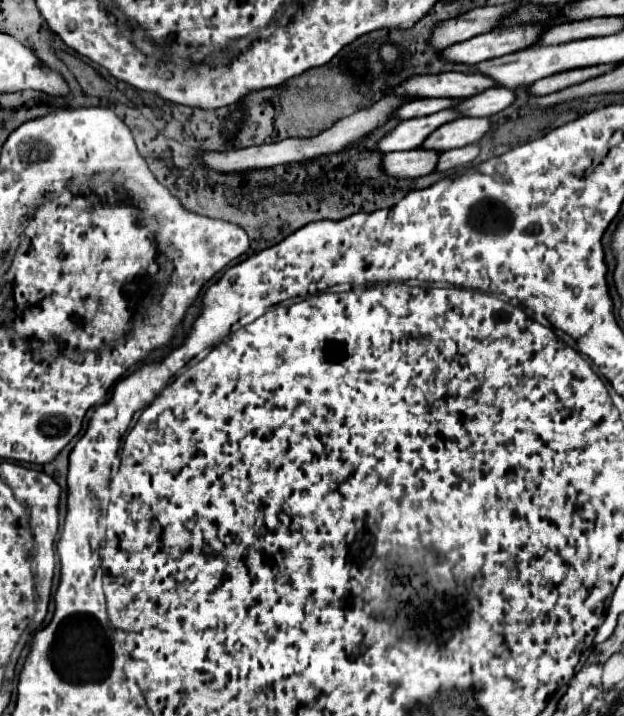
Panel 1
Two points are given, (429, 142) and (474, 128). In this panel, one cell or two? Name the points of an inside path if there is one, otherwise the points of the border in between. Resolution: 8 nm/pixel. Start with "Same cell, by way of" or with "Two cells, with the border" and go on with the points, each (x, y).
Same cell, by way of (436, 144)

